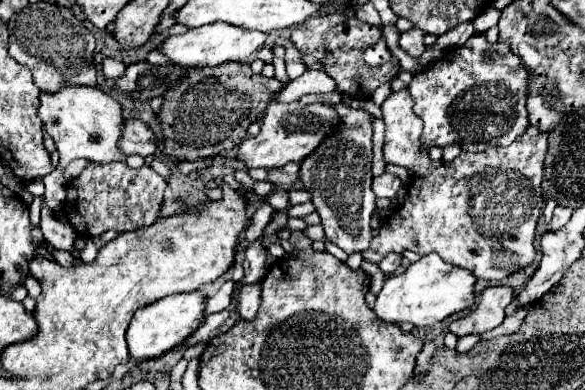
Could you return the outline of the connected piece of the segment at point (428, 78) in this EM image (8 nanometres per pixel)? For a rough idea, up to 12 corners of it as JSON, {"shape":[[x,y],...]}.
{"shape":[[473,35],[413,75],[425,147],[525,131],[529,73]]}

